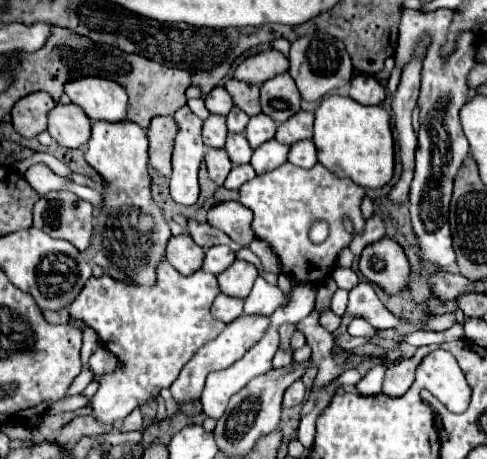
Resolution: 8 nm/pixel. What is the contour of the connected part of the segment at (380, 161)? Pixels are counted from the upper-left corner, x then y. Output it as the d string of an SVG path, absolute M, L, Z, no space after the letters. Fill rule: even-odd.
M328 96L314 112L314 144L318 150L318 162L328 166L338 176L352 178L364 188L382 188L394 174L394 140L390 132L390 114L382 106L364 106L346 96Z

